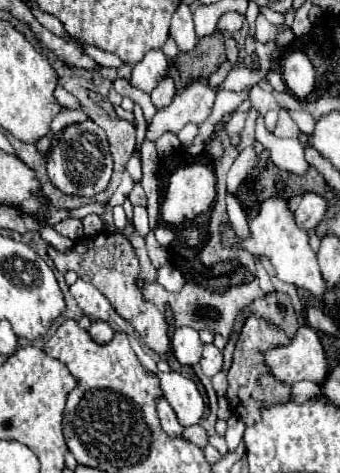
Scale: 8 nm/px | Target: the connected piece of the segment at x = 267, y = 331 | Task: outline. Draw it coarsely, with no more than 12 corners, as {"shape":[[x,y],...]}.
{"shape":[[250,316],[228,370],[228,404],[246,426],[264,406],[290,400],[290,386],[260,368],[264,350],[288,344]]}

